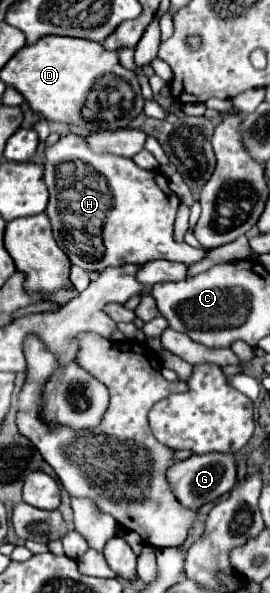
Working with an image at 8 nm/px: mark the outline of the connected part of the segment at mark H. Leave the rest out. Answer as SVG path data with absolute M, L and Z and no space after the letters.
M64 135L52 147L44 151L44 177L46 187L50 191L50 201L46 207L46 215L52 221L54 239L60 249L68 255L68 259L86 269L86 271L102 271L110 265L134 263L142 265L150 259L170 259L182 263L198 263L206 257L204 249L196 249L184 243L176 243L172 239L174 217L180 205L176 193L170 191L166 175L160 171L140 169L132 159L116 157L116 155L96 155L92 153L80 135Z

